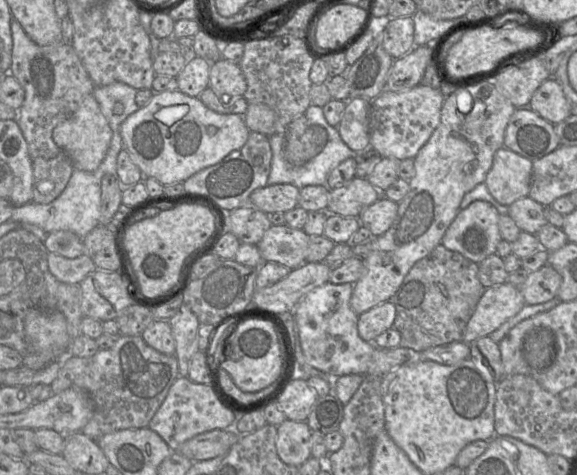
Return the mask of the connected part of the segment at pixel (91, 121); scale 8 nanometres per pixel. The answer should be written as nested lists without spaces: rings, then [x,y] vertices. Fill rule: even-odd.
[[[93,94],[88,95],[79,108],[68,119],[60,122],[52,132],[53,141],[70,157],[73,167],[87,172],[98,168],[107,154],[112,135],[112,129]]]

